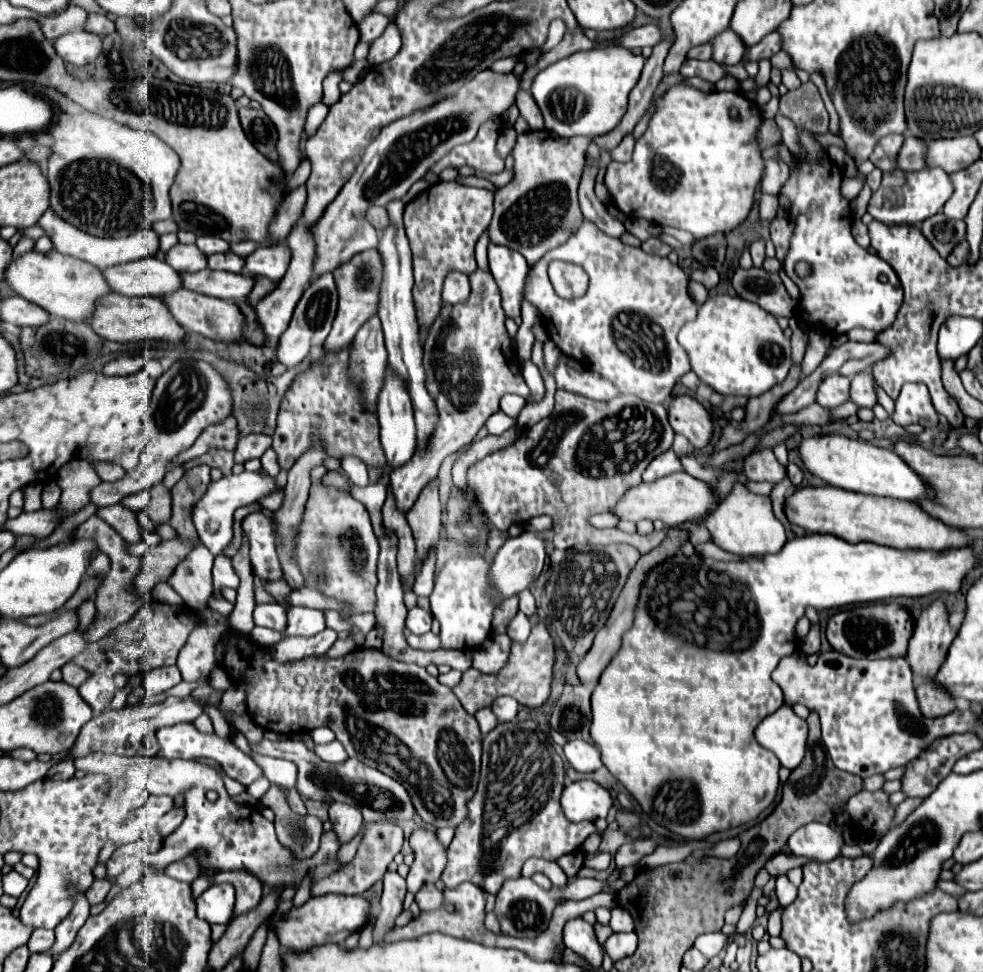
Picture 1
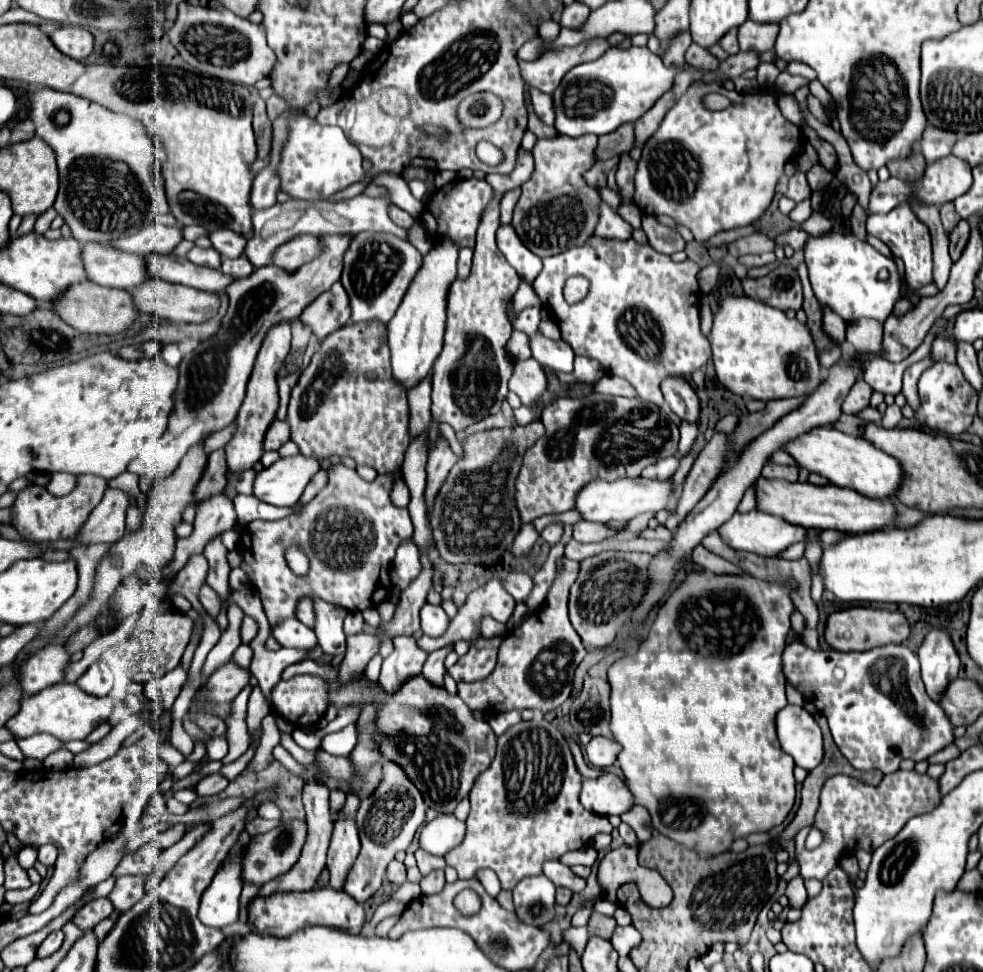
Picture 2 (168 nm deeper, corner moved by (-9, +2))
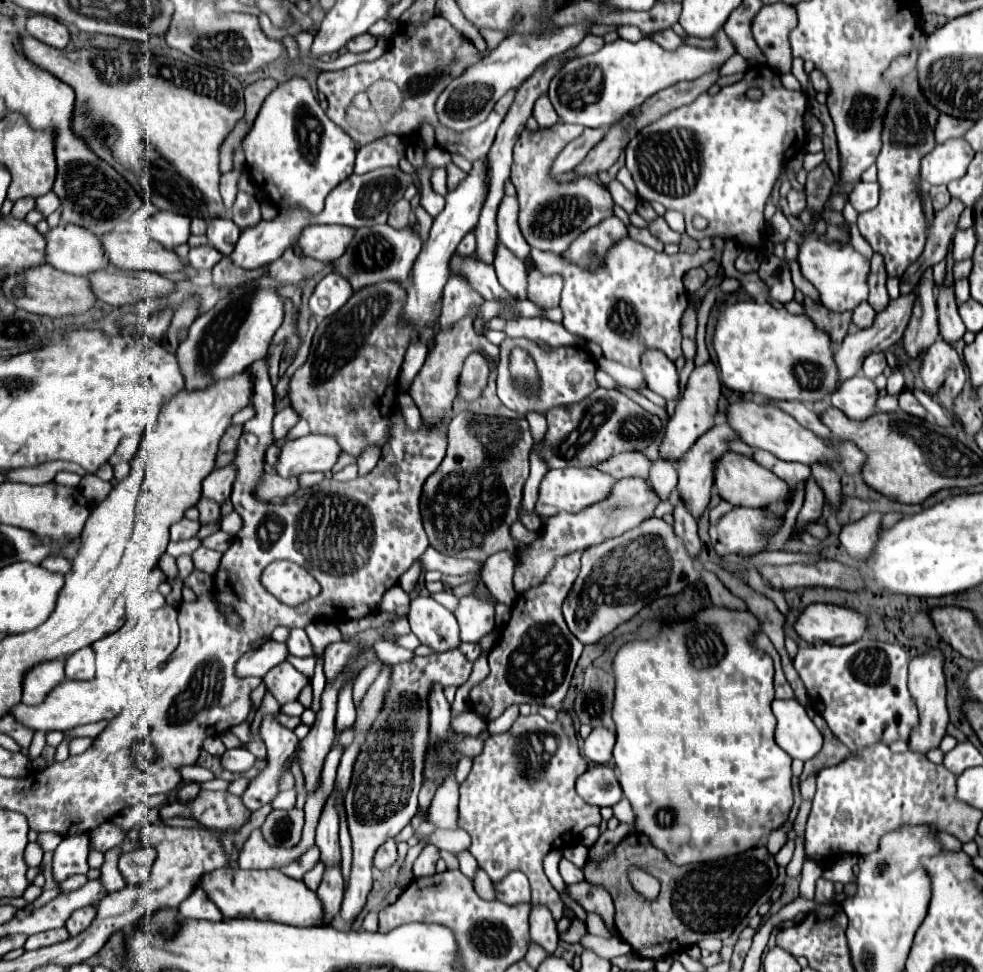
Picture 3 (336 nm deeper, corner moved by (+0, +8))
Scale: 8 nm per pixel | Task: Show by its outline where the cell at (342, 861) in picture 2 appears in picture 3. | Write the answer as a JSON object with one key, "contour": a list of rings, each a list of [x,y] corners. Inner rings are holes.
{"contour":[[[332,867],[324,873],[324,879],[322,879],[316,895],[322,901],[324,919],[328,919],[326,925],[330,925],[340,911],[340,903],[342,903],[342,895],[344,895],[344,883],[342,883],[342,875],[340,875],[340,867]]]}

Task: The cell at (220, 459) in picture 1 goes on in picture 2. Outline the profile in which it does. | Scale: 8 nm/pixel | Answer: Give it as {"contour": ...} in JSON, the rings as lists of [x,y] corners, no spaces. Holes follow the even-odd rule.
{"contour":[[[245,469],[237,477],[231,471],[227,471],[227,477],[229,477],[229,483],[237,489],[237,493],[251,495],[251,485],[253,485],[253,479],[255,479],[255,471],[253,469]]]}

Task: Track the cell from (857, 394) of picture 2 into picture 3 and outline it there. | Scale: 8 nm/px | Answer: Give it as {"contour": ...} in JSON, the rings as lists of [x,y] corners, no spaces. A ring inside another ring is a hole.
{"contour":[[[856,375],[840,385],[832,395],[832,405],[846,413],[850,419],[868,419],[876,413],[878,389],[872,379]]]}

